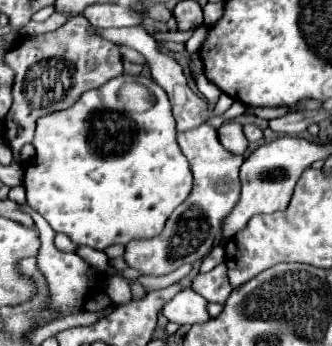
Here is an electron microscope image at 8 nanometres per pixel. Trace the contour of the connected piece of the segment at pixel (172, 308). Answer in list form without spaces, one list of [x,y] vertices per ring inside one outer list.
[[[192,288],[182,290],[176,294],[164,308],[162,314],[180,326],[192,326],[192,324],[204,324],[210,320],[208,316],[208,302],[196,294]]]

